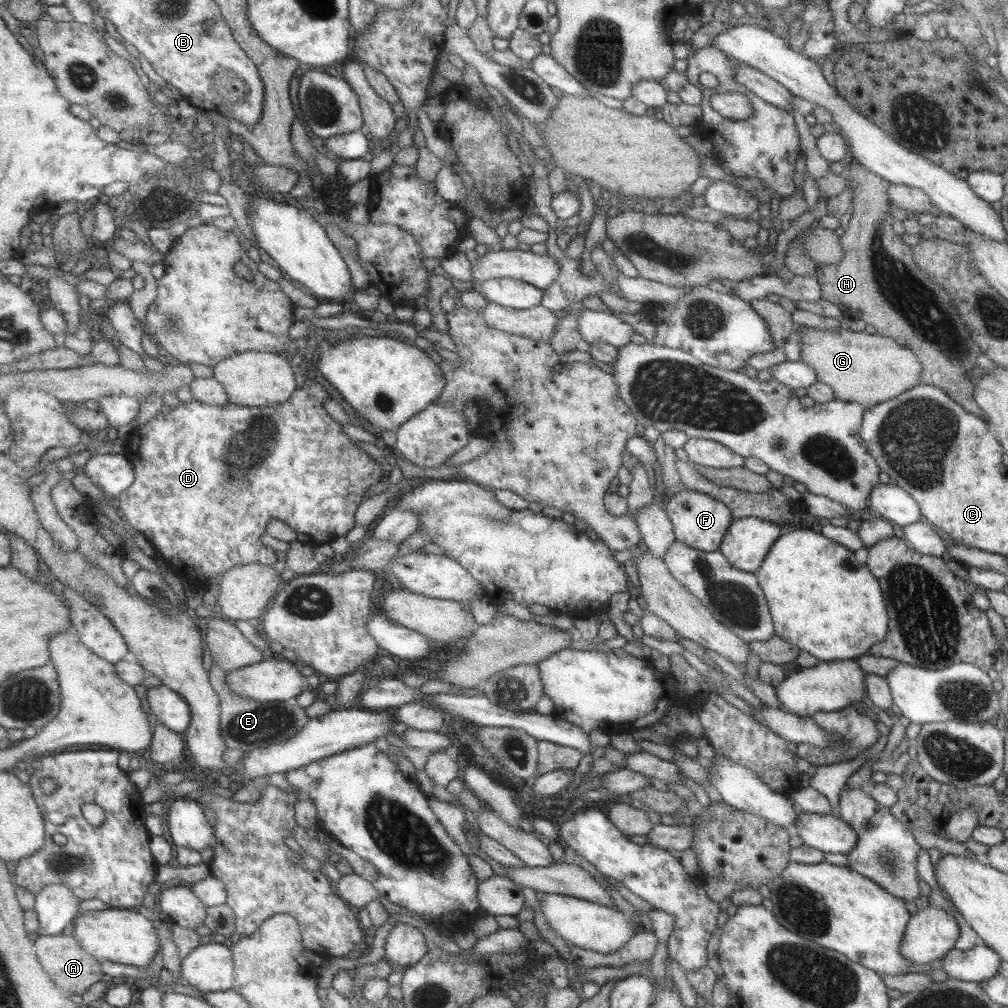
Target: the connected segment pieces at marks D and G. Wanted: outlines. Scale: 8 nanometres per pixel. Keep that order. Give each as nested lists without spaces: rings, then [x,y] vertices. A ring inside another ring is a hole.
[[[305,379],[301,389],[297,389],[291,399],[283,404],[257,408],[235,403],[226,405],[205,404],[196,398],[189,402],[179,402],[176,407],[171,409],[164,408],[160,413],[148,420],[144,425],[134,428],[125,439],[124,454],[135,465],[135,482],[118,498],[118,504],[124,513],[124,520],[131,524],[135,529],[144,533],[147,539],[153,544],[157,552],[156,559],[164,563],[180,577],[197,588],[205,590],[209,586],[209,580],[215,578],[215,575],[221,579],[221,576],[228,570],[245,564],[263,564],[271,565],[277,562],[277,550],[267,548],[261,542],[263,534],[267,533],[267,527],[275,519],[286,522],[298,534],[298,540],[315,547],[323,542],[330,542],[335,537],[343,536],[355,528],[355,513],[359,505],[364,501],[363,494],[374,484],[379,484],[385,477],[385,470],[372,458],[372,456],[363,450],[360,450],[349,436],[343,434],[343,426],[335,422],[323,402],[329,398],[329,394],[323,389],[319,382],[311,379]]]
[[[845,324],[834,329],[800,325],[796,332],[800,334],[800,361],[813,369],[817,381],[831,387],[835,399],[851,401],[868,409],[921,383],[917,357],[906,346],[897,344],[895,339],[877,332],[857,332]]]

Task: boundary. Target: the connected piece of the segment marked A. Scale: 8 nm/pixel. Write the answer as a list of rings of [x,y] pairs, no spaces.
[[[36,935],[34,936],[34,941],[36,953],[40,957],[41,964],[44,965],[45,970],[60,988],[69,992],[69,994],[81,995],[85,990],[89,990],[93,984],[103,980],[105,974],[103,973],[103,968],[101,968],[101,961],[89,954],[74,935]]]

